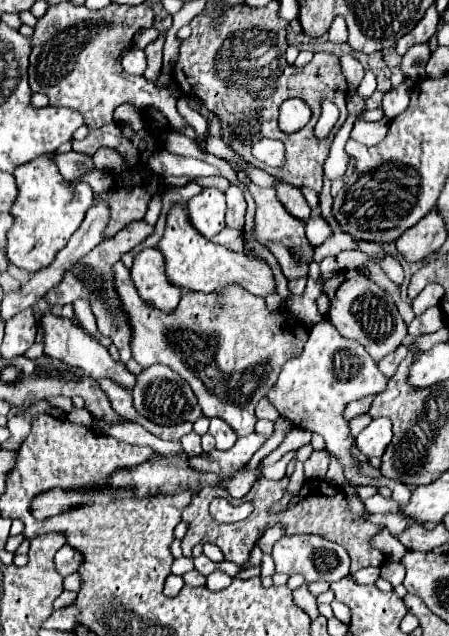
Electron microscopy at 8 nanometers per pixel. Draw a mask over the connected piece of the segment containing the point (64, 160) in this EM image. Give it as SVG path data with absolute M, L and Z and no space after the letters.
M74 151L64 153L64 155L52 155L52 159L58 165L58 171L60 171L60 175L64 179L70 179L72 171L80 173L80 169L88 171L92 167L92 159L90 157L86 157L82 153L74 153Z

